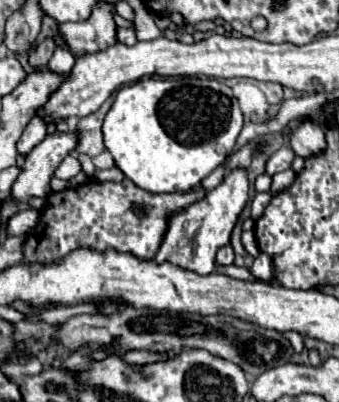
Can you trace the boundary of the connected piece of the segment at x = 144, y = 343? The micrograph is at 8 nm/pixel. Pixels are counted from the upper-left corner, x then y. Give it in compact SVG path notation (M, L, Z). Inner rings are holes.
M123 308L123 310L115 310L113 314L97 314L97 316L73 316L71 320L65 322L65 326L61 326L61 334L57 334L57 338L53 338L55 342L61 342L65 348L73 350L77 346L83 344L95 344L95 346L105 346L113 340L119 340L119 344L125 350L157 350L157 352L169 352L169 354L177 354L177 350L181 350L183 346L189 348L205 348L211 354L217 354L225 360L235 362L247 376L257 378L259 374L263 374L265 370L271 370L273 366L281 366L285 362L291 360L293 348L289 344L289 340L285 340L281 336L281 332L277 330L261 330L261 326L253 326L251 322L241 322L239 318L229 318L223 314L215 314L215 316L201 316L201 314L173 314L173 312L159 312L159 310L137 310L137 308Z

